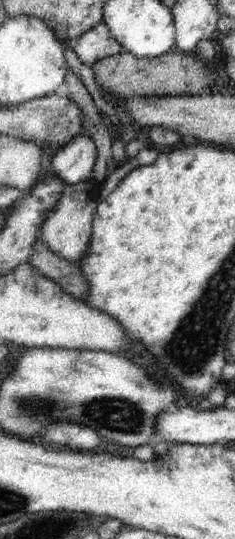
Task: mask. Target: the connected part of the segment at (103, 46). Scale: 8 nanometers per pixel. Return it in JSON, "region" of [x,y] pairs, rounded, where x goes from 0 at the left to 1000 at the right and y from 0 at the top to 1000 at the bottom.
{"region":[[[434,41],[345,63],[311,93],[349,119],[391,122],[443,108],[519,98],[519,83],[477,67],[460,46]]]}

